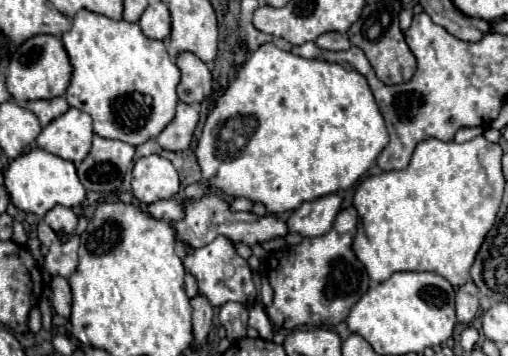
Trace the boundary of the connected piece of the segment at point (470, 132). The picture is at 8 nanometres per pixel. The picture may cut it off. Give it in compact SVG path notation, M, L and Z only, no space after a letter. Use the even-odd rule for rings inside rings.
M464 127L464 129L460 129L460 131L454 135L454 141L456 141L456 143L466 143L466 141L470 141L470 139L482 135L482 133L484 133L484 127Z

